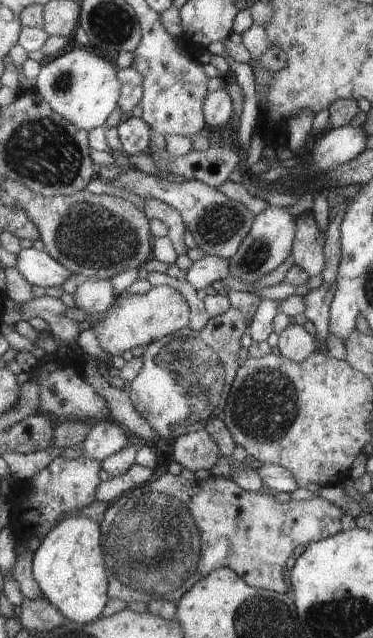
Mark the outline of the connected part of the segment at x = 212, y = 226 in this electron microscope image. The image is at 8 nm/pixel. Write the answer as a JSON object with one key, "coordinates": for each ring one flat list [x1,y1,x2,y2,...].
{"coordinates":[[131,168,121,172,108,184,93,177,92,181,85,186,85,190,97,195,109,194,127,198,128,194,134,194,134,196,151,196,160,199,179,211,184,225,191,230,197,247,203,249,207,256,219,256,228,260,237,253,255,217,243,203,230,199,205,182,190,180,188,183,179,183,157,176,153,179,151,174]]}

